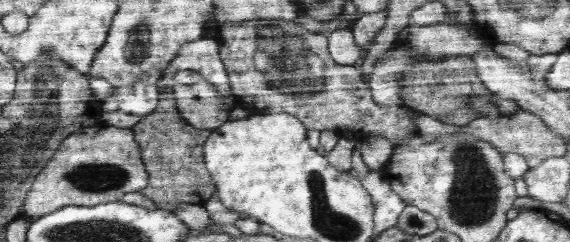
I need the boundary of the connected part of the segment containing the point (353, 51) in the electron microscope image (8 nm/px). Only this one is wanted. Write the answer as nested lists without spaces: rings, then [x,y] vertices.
[[[339,28],[328,35],[328,50],[337,64],[353,66],[360,57],[368,53],[367,47],[357,46],[352,29]]]

